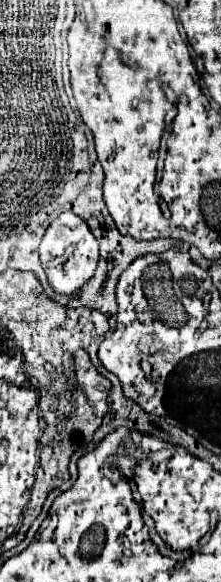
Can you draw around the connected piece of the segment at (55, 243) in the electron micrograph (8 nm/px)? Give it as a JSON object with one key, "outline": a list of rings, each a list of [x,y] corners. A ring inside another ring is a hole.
{"outline":[[[62,212],[48,226],[38,252],[40,252],[40,260],[42,260],[42,266],[48,274],[52,288],[60,294],[74,294],[84,282],[92,278],[96,264],[98,264],[98,242],[92,236],[88,224],[82,218],[78,218],[74,212]],[[72,250],[74,250],[74,258],[72,256],[68,258]]]}

